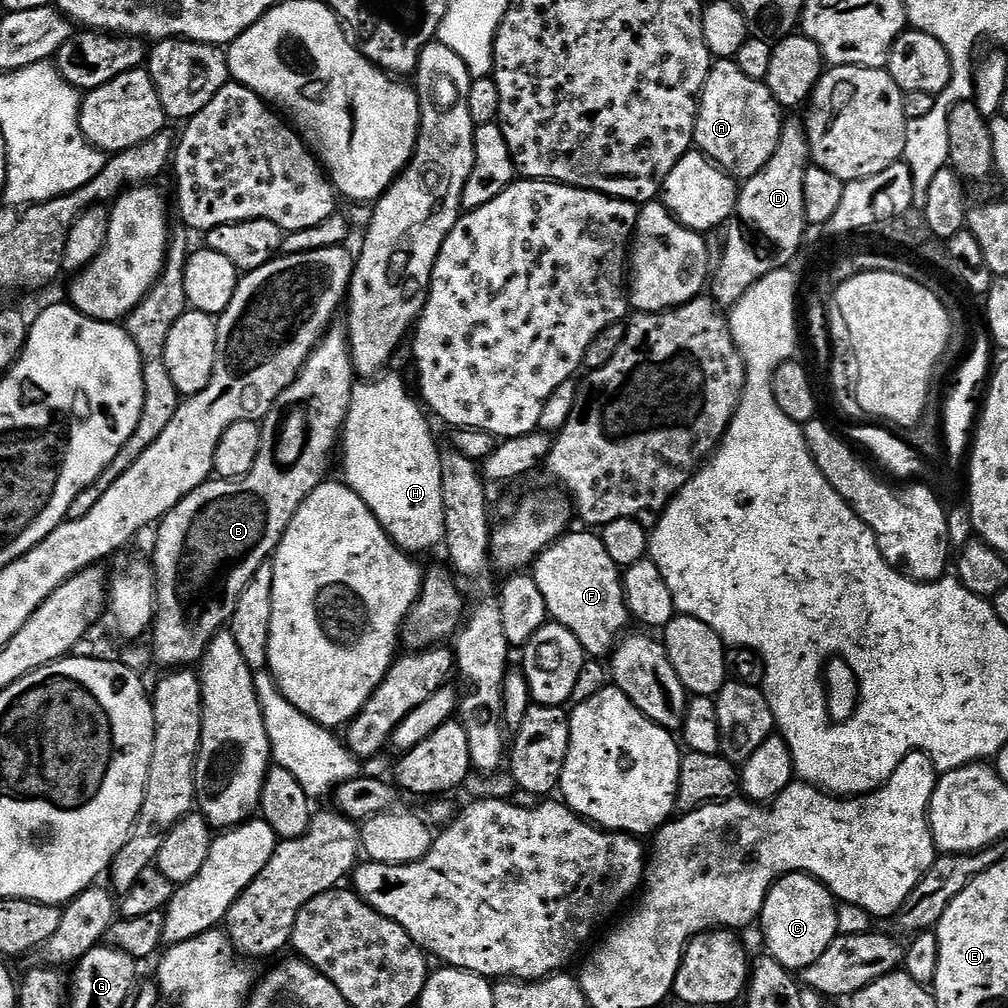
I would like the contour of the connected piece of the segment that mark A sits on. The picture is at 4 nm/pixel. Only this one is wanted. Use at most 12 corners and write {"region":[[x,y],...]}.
{"region":[[720,58],[700,93],[697,149],[733,181],[780,145],[767,83]]}

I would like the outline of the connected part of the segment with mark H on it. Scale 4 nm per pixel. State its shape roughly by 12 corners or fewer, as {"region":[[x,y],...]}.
{"region":[[402,377],[353,391],[342,480],[409,554],[446,540],[442,452]]}

